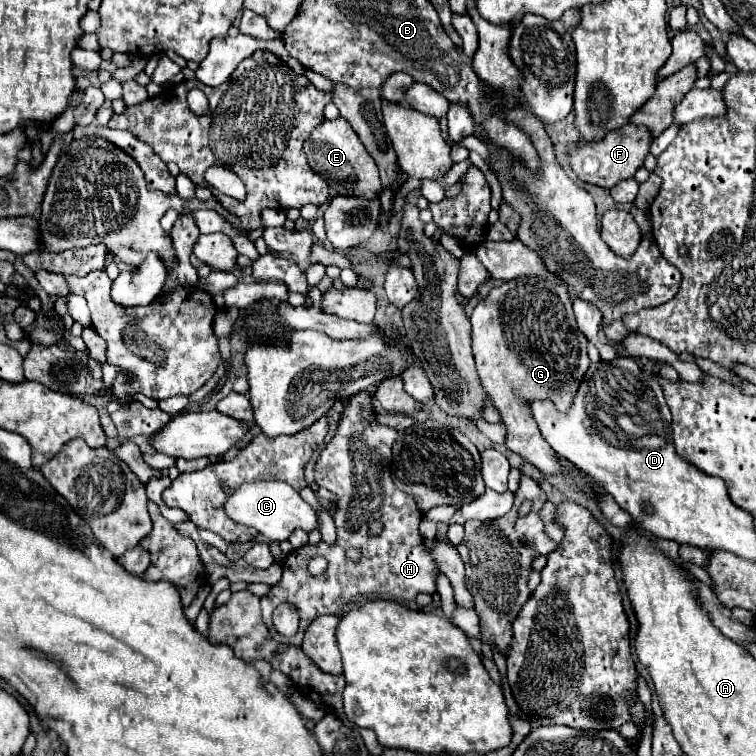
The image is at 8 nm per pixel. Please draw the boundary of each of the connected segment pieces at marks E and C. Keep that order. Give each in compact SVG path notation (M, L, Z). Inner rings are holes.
M344 118L324 120L304 144L304 154L310 162L310 168L320 176L332 180L330 188L340 196L360 196L360 198L378 198L382 192L382 182L378 176L378 166L362 146L360 138L354 134L352 126Z
M270 480L270 482L252 482L252 484L242 484L234 494L230 494L226 502L226 514L244 526L256 528L260 534L264 534L272 542L284 542L292 534L292 530L300 528L304 532L318 530L318 510L304 502L300 494L290 488L290 484L280 482L280 480Z

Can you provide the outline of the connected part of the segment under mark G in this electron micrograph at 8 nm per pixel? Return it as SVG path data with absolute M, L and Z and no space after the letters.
M536 276L514 278L496 286L478 302L470 322L476 368L488 398L506 424L506 448L534 464L544 474L566 476L570 484L586 496L590 496L590 492L596 496L604 494L604 490L576 466L572 466L572 470L576 470L582 480L564 472L558 454L548 446L548 442L544 442L544 438L540 438L538 426L530 414L530 402L534 400L552 400L558 412L566 414L590 366L586 350L588 340L574 322L572 300L566 286Z

